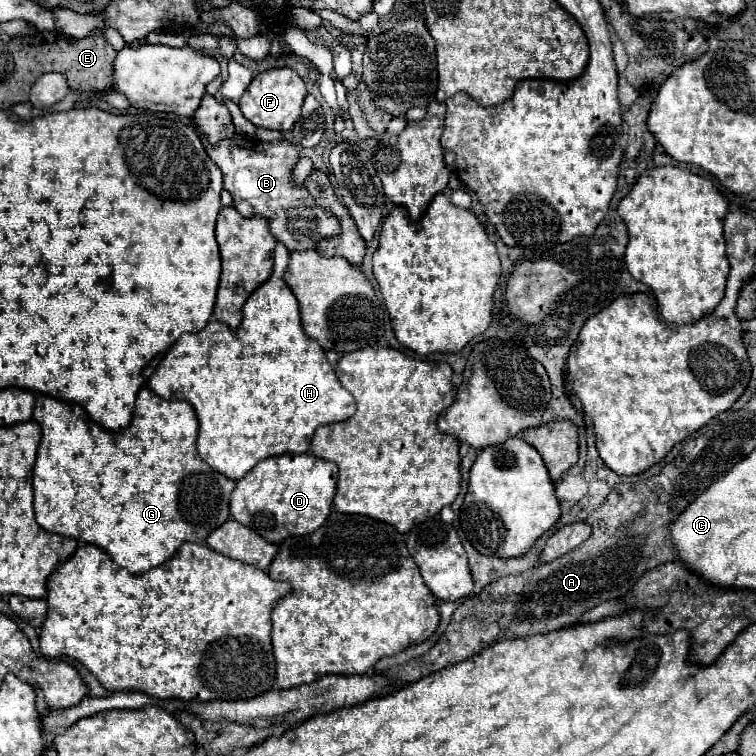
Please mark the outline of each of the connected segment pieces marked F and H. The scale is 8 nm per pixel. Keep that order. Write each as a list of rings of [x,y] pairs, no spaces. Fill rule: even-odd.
[[[271,68],[253,78],[253,82],[247,86],[243,96],[239,98],[237,106],[241,114],[257,128],[265,130],[279,130],[287,132],[293,128],[293,124],[301,116],[301,106],[307,96],[307,86],[299,78],[299,74],[291,68]]]
[[[285,246],[275,248],[275,268],[271,278],[249,296],[243,306],[243,322],[237,329],[211,320],[197,334],[183,334],[165,354],[155,374],[149,378],[149,388],[165,400],[189,402],[199,420],[197,450],[201,460],[231,480],[241,480],[257,462],[281,454],[305,454],[313,432],[323,424],[343,422],[357,410],[355,398],[341,386],[333,366],[327,362],[323,348],[307,338],[299,320],[299,304],[287,286],[283,274],[289,264]]]

